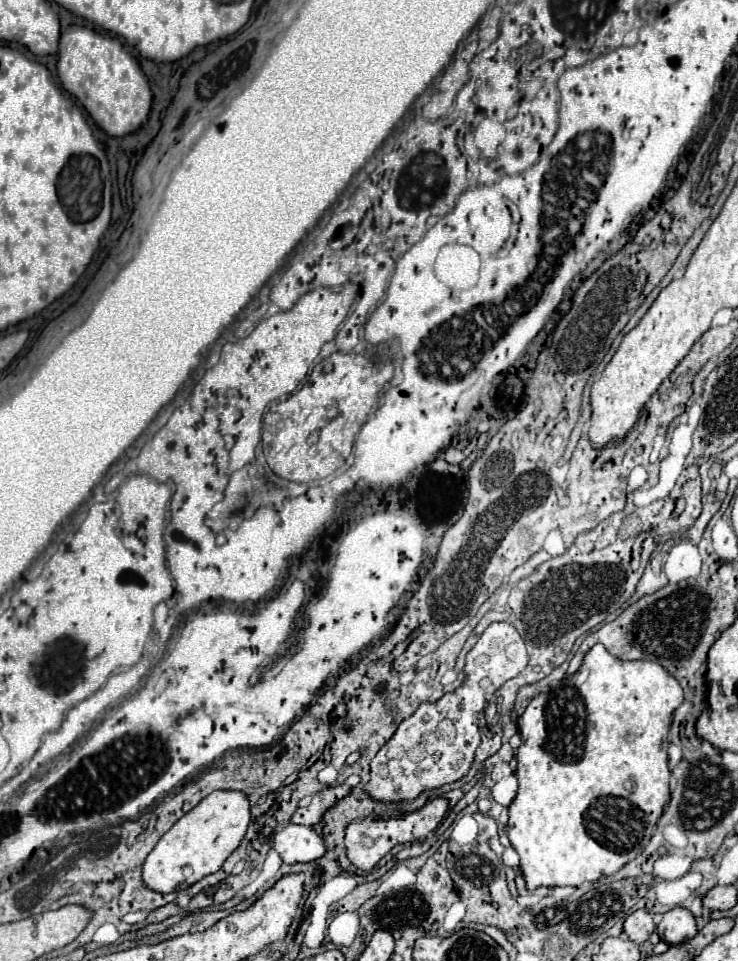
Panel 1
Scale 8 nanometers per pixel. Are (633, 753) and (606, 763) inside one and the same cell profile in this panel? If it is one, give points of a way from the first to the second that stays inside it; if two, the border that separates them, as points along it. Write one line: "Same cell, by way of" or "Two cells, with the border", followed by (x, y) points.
Same cell, by way of (618, 754)

